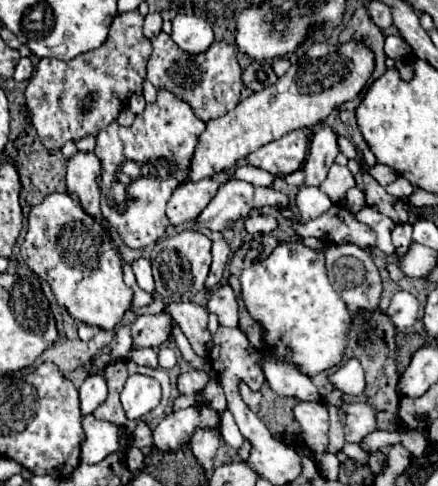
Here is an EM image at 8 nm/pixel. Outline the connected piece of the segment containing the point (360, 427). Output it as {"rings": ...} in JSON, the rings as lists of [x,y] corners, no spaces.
{"rings":[[[352,402],[340,406],[344,432],[348,442],[360,442],[368,432],[376,430],[376,408],[368,402]]]}

